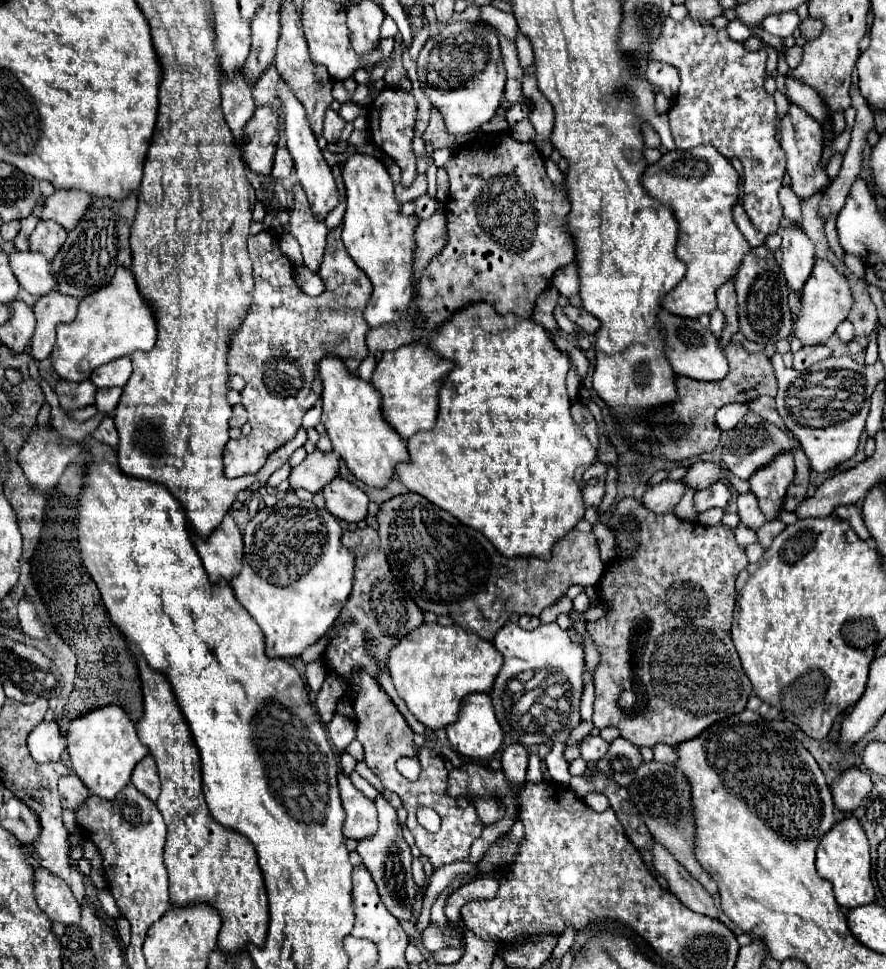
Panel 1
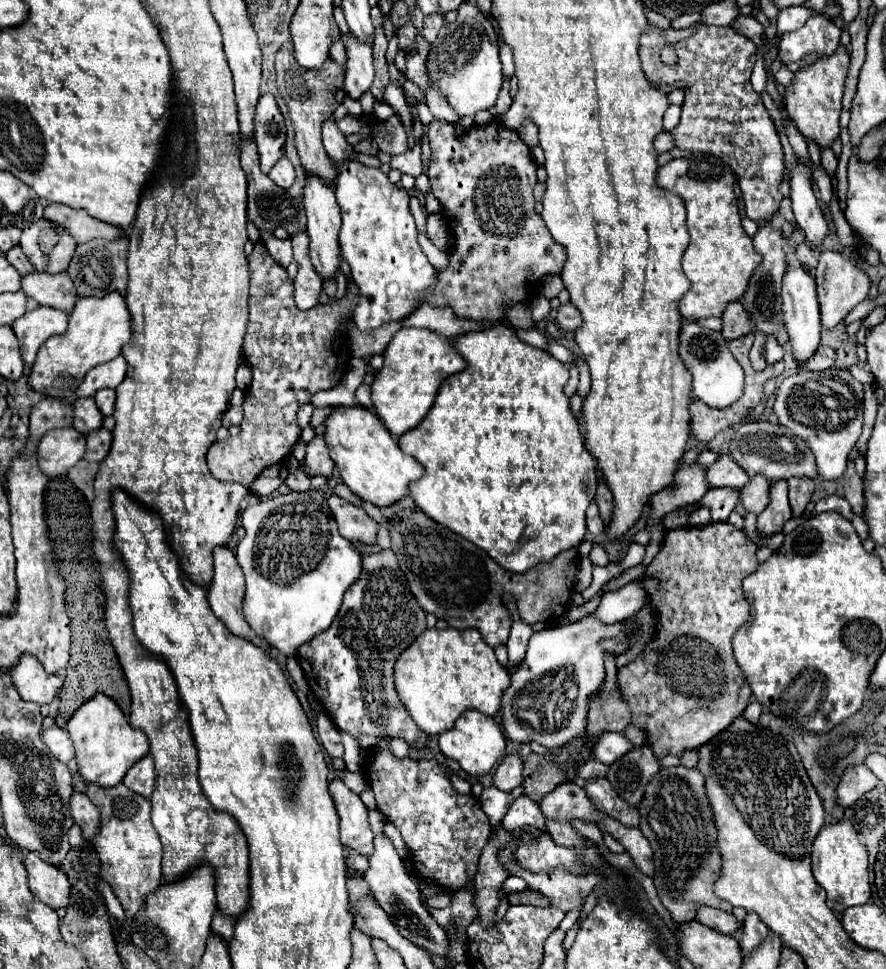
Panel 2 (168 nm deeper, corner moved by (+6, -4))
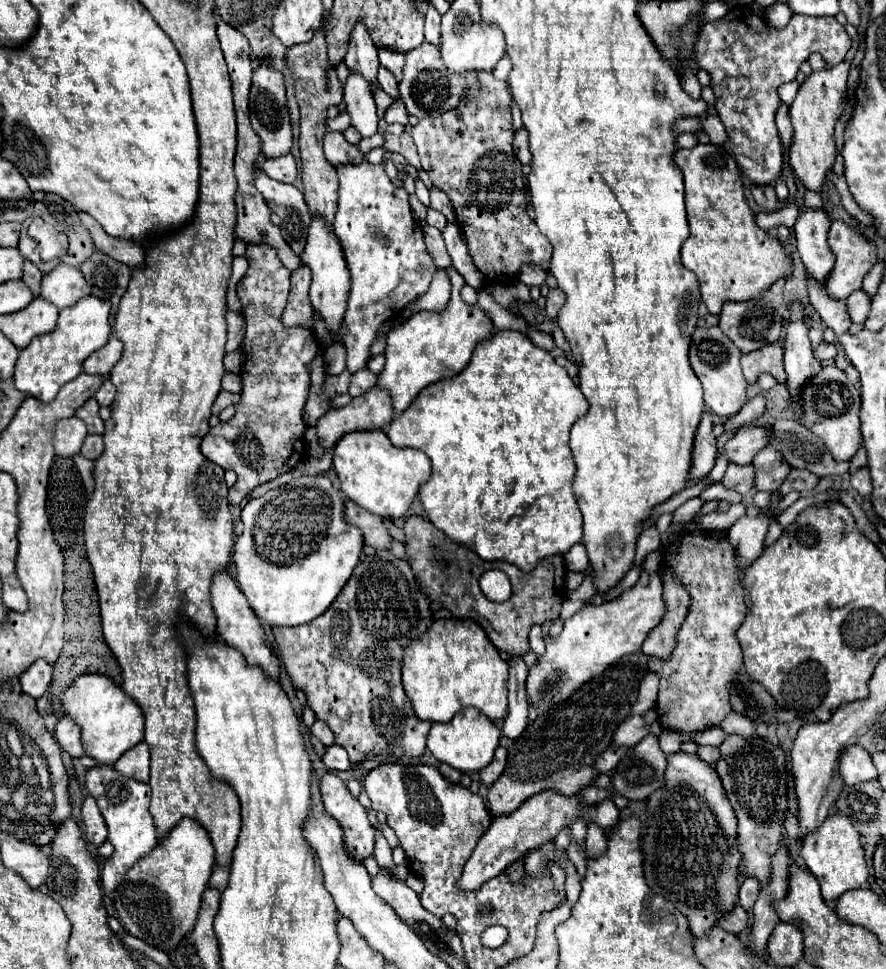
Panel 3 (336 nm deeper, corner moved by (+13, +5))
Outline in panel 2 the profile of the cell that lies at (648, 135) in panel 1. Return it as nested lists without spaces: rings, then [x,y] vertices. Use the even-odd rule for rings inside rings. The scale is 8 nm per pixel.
[[[662,131],[662,133],[656,137],[656,151],[658,151],[658,153],[664,153],[664,151],[670,151],[670,149],[674,149],[672,133],[670,133],[670,131]]]

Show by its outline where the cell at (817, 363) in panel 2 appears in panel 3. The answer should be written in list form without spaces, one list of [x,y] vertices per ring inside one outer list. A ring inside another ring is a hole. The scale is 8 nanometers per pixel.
[[[821,342],[817,348],[815,348],[815,358],[825,362],[825,360],[831,360],[837,356],[837,348],[835,344],[827,344],[827,342]]]

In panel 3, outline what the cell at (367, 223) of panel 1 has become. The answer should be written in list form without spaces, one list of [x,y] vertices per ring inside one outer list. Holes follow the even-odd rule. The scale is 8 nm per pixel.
[[[341,164],[337,166],[337,176],[339,202],[333,230],[351,272],[351,292],[345,310],[349,328],[345,338],[347,370],[357,372],[367,366],[369,346],[373,344],[379,326],[429,290],[437,266],[425,248],[419,224],[411,216],[405,188],[393,184],[385,174],[383,164]]]

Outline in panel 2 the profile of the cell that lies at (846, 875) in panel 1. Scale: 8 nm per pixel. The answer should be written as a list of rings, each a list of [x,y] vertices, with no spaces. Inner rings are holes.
[[[838,821],[822,827],[812,845],[812,873],[816,881],[826,889],[828,907],[832,911],[846,911],[848,907],[862,905],[870,899],[868,881],[868,851],[860,843],[858,833],[850,821]]]

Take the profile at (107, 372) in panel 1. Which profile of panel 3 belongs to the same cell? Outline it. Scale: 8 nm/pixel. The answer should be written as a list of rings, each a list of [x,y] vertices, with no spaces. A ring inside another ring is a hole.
[[[111,336],[105,348],[99,348],[85,360],[83,372],[91,376],[109,376],[113,366],[121,360],[121,354],[123,354],[123,344],[115,336]]]

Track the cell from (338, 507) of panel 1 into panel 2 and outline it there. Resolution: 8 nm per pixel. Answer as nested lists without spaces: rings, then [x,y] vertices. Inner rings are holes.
[[[338,495],[328,497],[328,505],[334,513],[334,519],[338,523],[338,531],[342,537],[354,543],[362,545],[374,545],[376,543],[376,533],[378,533],[378,523],[362,509],[356,507]]]

